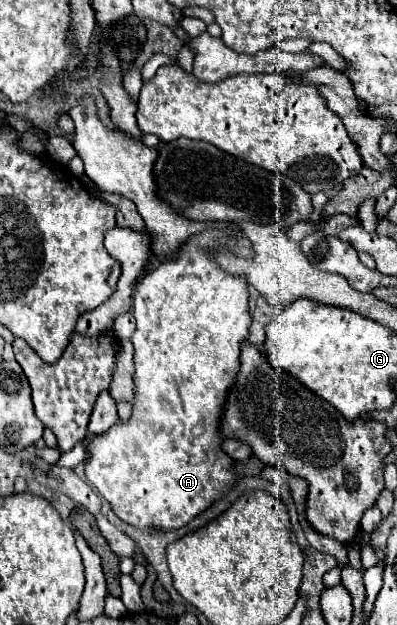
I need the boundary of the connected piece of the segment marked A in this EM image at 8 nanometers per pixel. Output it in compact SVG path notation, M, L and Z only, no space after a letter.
M206 229L200 235L192 235L182 245L176 261L166 259L136 283L136 305L132 309L136 319L136 331L132 335L132 417L128 423L118 421L108 433L94 437L88 443L88 481L106 501L110 501L114 513L122 521L140 529L178 529L202 513L212 501L220 499L236 481L232 469L234 461L220 449L222 437L218 435L218 417L228 385L236 379L240 343L248 339L252 317L248 313L248 281L242 275L222 269L216 259L220 249L232 249L236 257L248 261L254 257L252 243L242 233L236 233L236 237L230 239L220 229Z

